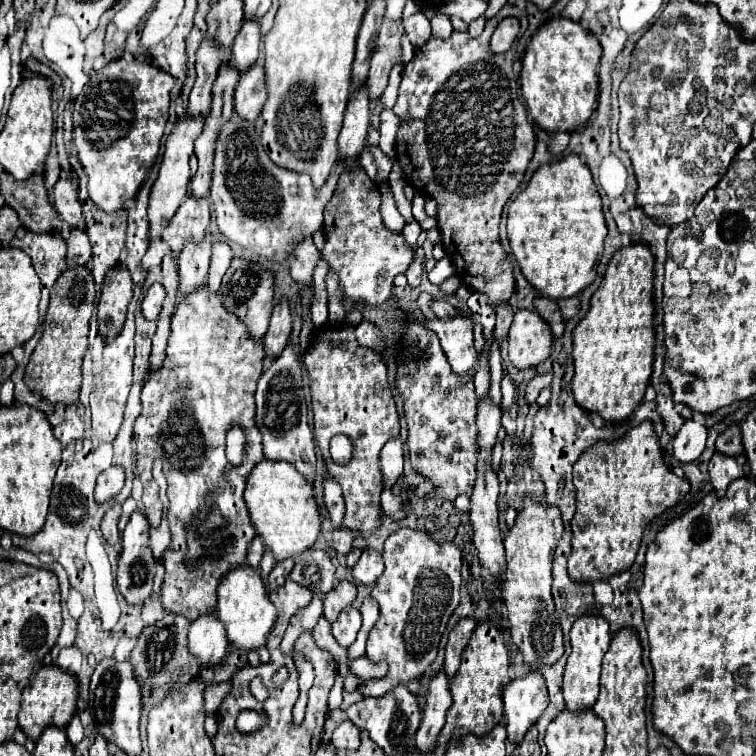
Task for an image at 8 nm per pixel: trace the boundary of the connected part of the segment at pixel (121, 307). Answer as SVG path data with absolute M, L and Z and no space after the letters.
M115 265L109 269L107 281L103 283L101 301L99 301L99 333L103 339L113 339L123 327L127 305L133 297L133 281L125 267Z

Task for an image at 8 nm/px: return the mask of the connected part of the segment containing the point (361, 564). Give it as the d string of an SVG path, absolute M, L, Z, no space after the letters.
M367 547L363 549L363 555L359 557L357 565L351 569L353 579L357 585L373 585L377 577L383 573L383 559L381 553Z

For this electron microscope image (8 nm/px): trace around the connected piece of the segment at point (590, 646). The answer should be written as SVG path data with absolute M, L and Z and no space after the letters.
M583 615L571 627L569 641L571 641L571 655L567 659L565 673L563 673L563 695L565 695L567 709L579 711L579 709L593 707L593 703L597 701L601 659L603 659L605 651L609 649L611 631L609 631L607 621L603 621L603 617L599 617L599 615Z

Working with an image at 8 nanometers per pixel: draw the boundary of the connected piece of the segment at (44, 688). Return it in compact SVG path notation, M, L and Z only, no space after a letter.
M43 665L39 671L33 673L33 679L29 683L29 691L27 691L27 687L23 689L19 727L29 739L35 741L41 735L41 731L49 725L55 725L61 729L67 727L67 723L71 721L75 711L77 711L77 679L59 667Z

